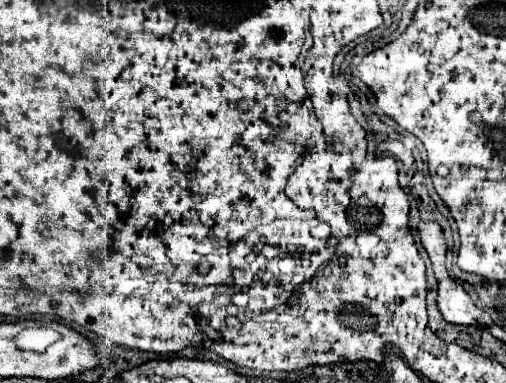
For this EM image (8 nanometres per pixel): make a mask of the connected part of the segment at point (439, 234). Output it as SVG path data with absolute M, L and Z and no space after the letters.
M419 222L417 224L419 236L421 236L421 244L425 248L431 264L437 266L437 280L449 280L447 270L443 268L443 272L439 270L441 266L445 266L445 257L447 252L446 239L444 232L439 224L436 222Z

